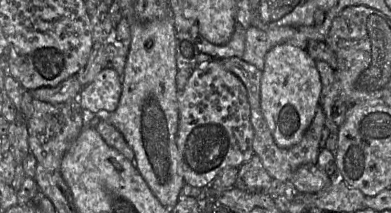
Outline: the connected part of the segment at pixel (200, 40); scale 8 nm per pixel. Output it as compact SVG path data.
M237 24L233 35L227 43L215 45L200 35L197 25L189 31L199 52L208 54L212 59L223 59L234 56L242 58L245 50L245 33L246 29Z

